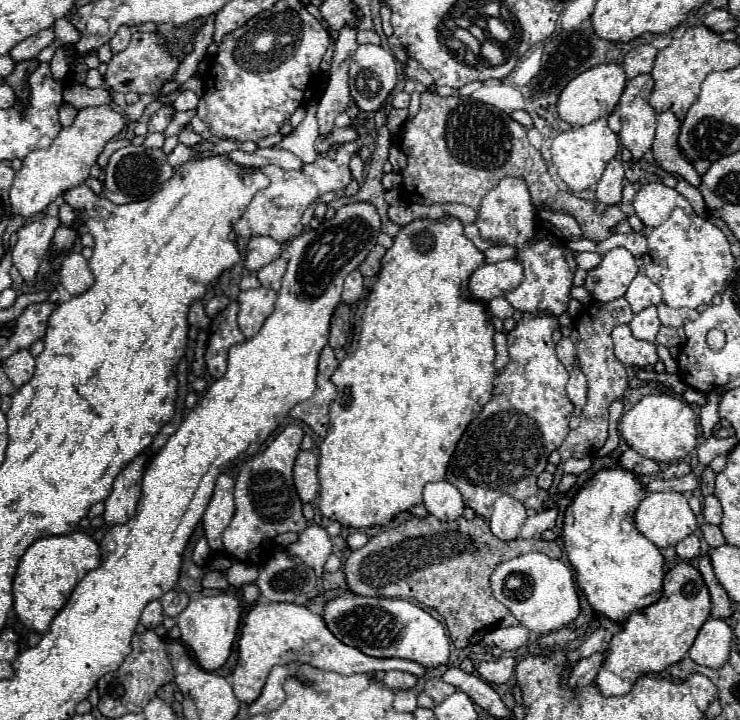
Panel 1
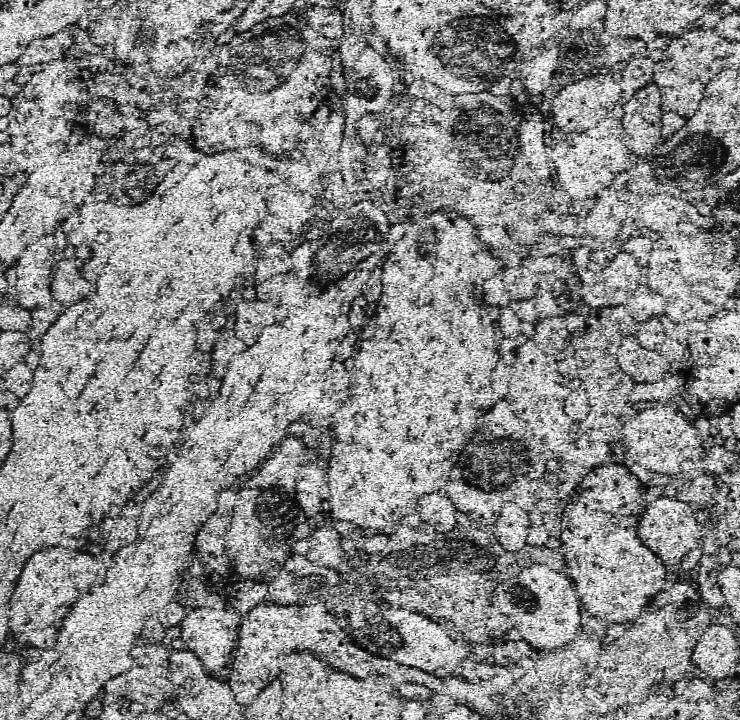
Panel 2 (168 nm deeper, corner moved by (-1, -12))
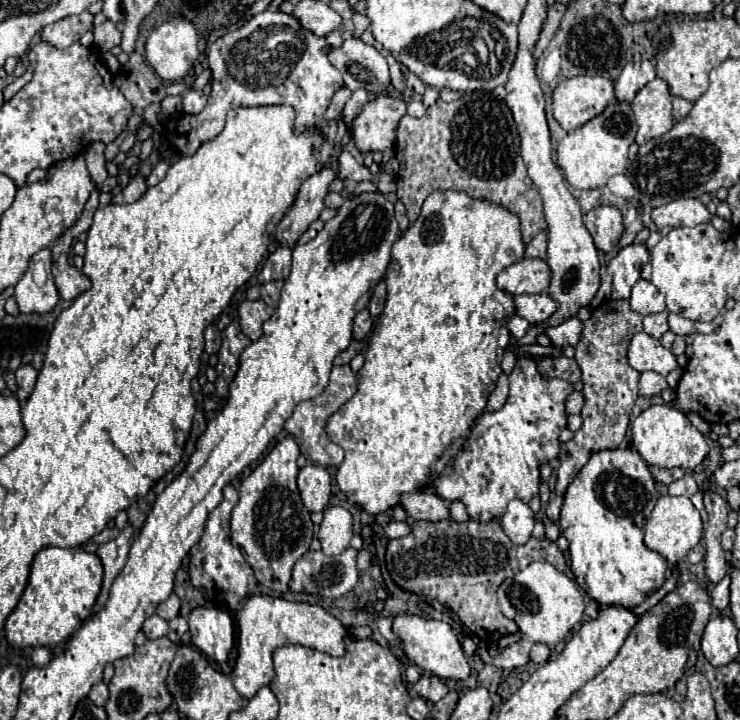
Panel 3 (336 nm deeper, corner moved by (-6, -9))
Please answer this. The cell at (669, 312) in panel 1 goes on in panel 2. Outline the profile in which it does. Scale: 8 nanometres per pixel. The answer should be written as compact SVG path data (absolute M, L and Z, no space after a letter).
M660 316L660 324L662 324L662 330L666 334L666 338L672 338L672 340L686 340L690 336L690 330L686 324L676 324L672 320L668 320L666 316Z

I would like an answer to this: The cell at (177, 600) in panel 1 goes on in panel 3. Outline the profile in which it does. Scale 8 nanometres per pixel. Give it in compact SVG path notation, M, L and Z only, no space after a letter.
M171 595L165 603L161 603L157 607L157 615L163 617L165 621L171 621L171 619L179 617L179 609L181 609L181 599L177 595Z

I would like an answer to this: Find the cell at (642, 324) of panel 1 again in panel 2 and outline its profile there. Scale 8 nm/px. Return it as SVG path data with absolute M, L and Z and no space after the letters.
M648 318L646 322L640 324L638 332L636 332L636 340L640 346L648 348L648 350L656 350L658 344L664 340L664 332L662 332L662 326L658 322L658 318Z

